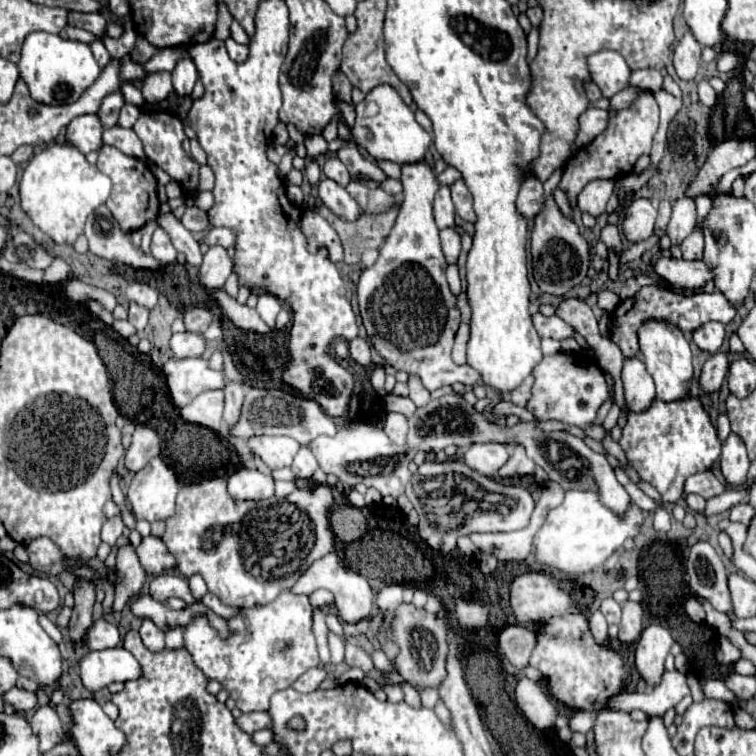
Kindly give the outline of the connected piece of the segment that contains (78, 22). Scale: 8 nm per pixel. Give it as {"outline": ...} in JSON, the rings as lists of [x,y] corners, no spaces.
{"outline":[[[69,12],[69,24],[77,28],[85,28],[93,32],[97,38],[103,38],[107,32],[107,22],[101,14],[81,14],[81,12]]]}

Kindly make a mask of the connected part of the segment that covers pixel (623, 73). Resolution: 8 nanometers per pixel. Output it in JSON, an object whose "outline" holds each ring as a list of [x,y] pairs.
{"outline":[[[601,50],[589,56],[587,62],[589,62],[589,72],[593,76],[593,82],[601,88],[605,98],[615,96],[617,92],[629,86],[631,68],[629,64],[625,64],[625,58],[619,52]]]}

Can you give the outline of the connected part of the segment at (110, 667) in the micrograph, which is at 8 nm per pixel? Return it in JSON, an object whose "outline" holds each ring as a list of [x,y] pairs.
{"outline":[[[123,646],[87,652],[79,660],[79,676],[87,690],[97,692],[111,682],[127,682],[139,678],[141,668],[131,652]]]}

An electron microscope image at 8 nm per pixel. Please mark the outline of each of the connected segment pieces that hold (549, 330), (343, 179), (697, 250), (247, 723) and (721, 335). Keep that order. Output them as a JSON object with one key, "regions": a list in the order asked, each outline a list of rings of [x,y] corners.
{"regions":[[[[535,314],[533,324],[535,324],[541,338],[549,336],[549,338],[555,338],[555,340],[565,340],[565,338],[571,338],[575,334],[575,330],[567,322],[563,322],[559,316],[547,318],[543,314]]],[[[335,156],[327,158],[327,162],[325,162],[325,166],[323,166],[323,174],[325,174],[327,178],[335,180],[339,186],[347,186],[349,180],[351,180],[345,164],[343,164],[339,158],[335,158]]],[[[695,228],[693,234],[689,234],[681,242],[681,252],[685,260],[701,260],[703,258],[703,234]]],[[[249,712],[249,714],[243,714],[241,718],[237,718],[237,724],[239,724],[245,732],[253,734],[253,732],[257,732],[257,730],[269,728],[269,726],[271,726],[271,716],[269,716],[269,712]]],[[[707,322],[697,330],[693,330],[691,338],[701,350],[715,354],[725,340],[725,326],[721,322]]]]}

